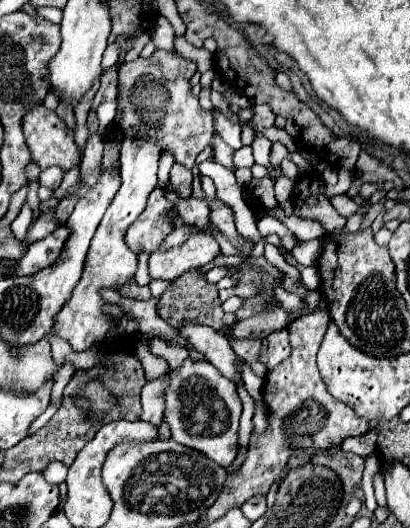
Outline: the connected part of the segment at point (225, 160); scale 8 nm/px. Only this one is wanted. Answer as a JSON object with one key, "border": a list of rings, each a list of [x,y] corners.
{"border":[[[217,134],[213,136],[213,144],[215,144],[215,162],[219,162],[221,166],[225,166],[225,168],[235,172],[237,168],[233,166],[233,150]]]}

